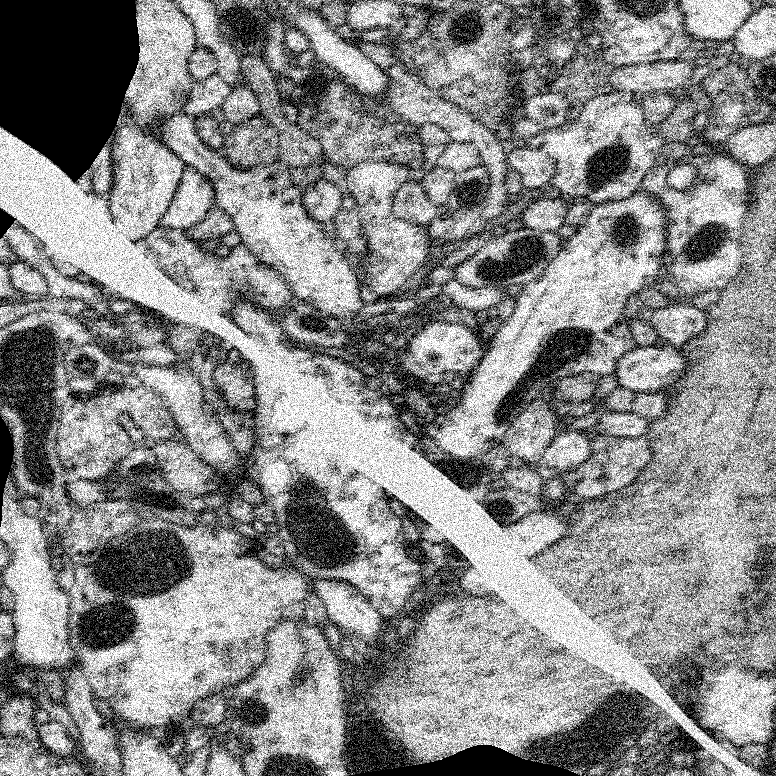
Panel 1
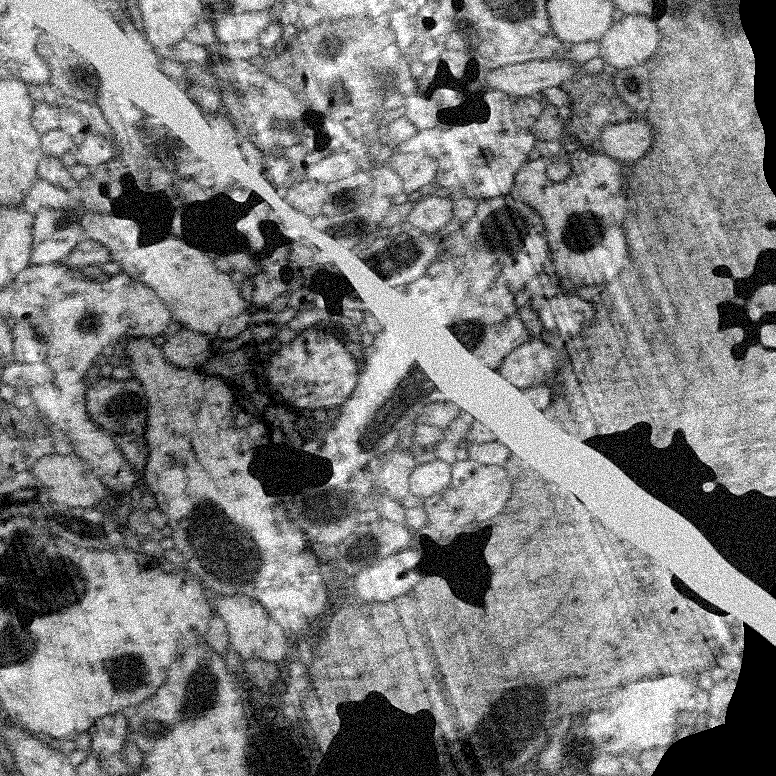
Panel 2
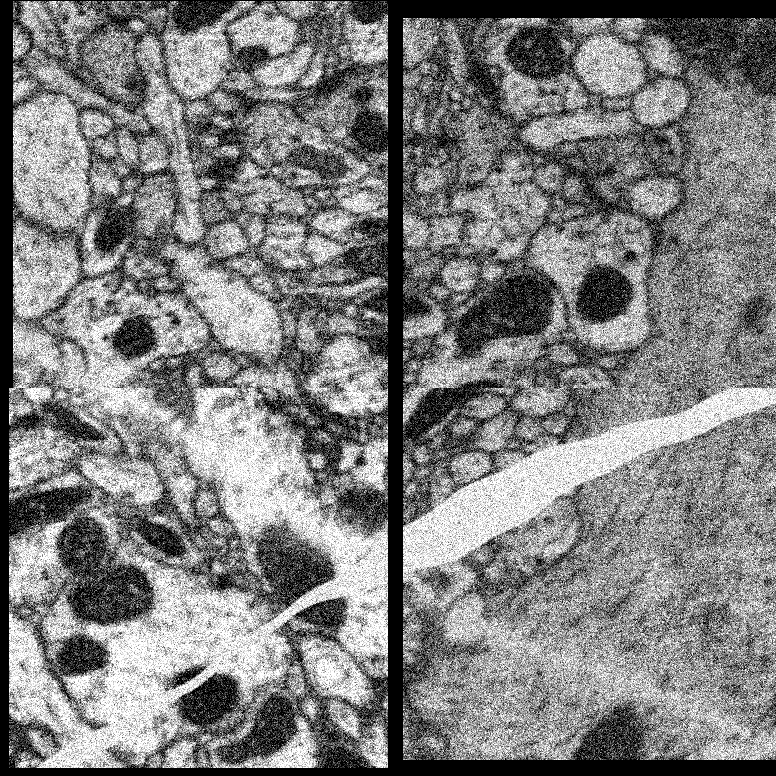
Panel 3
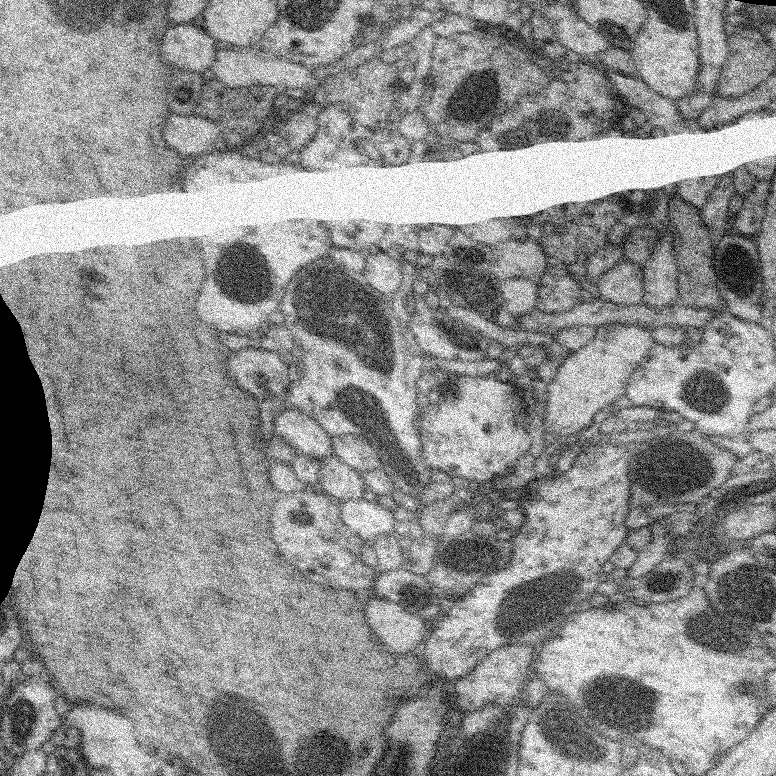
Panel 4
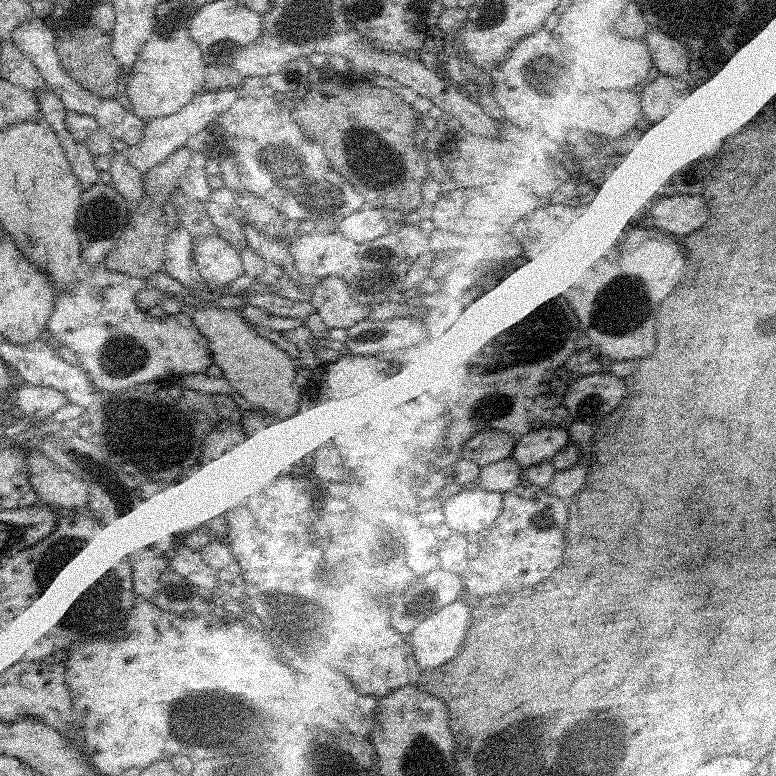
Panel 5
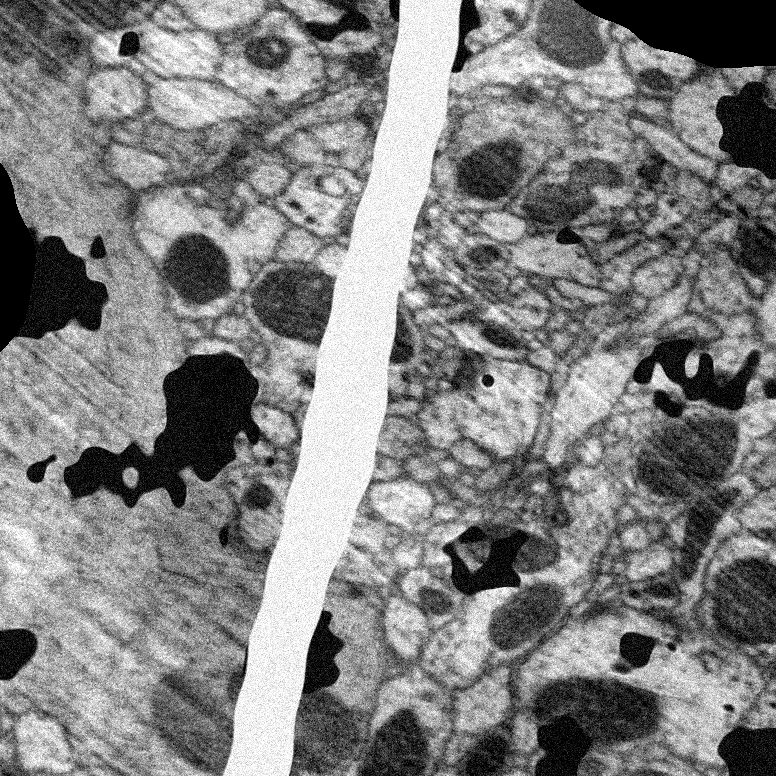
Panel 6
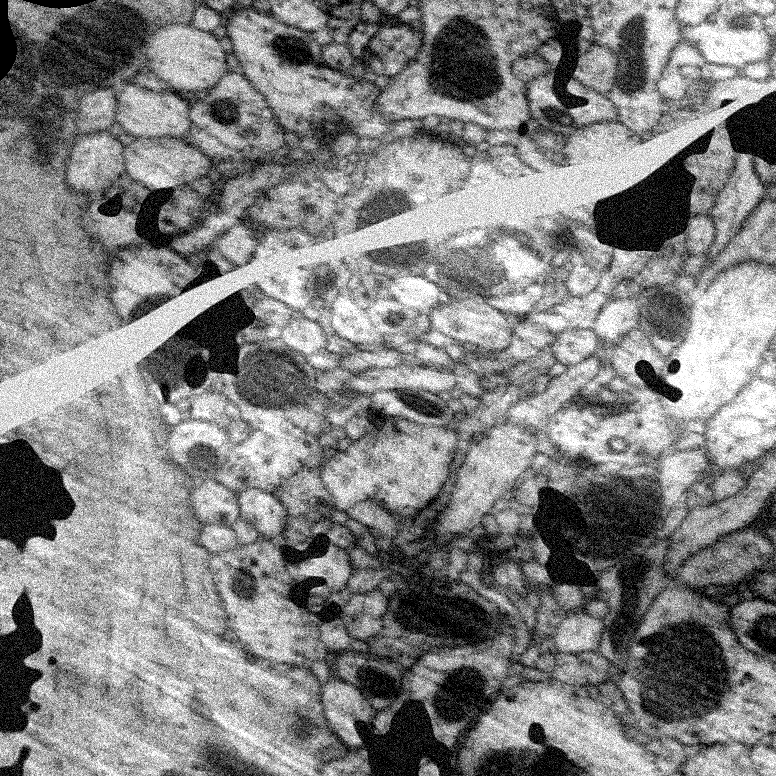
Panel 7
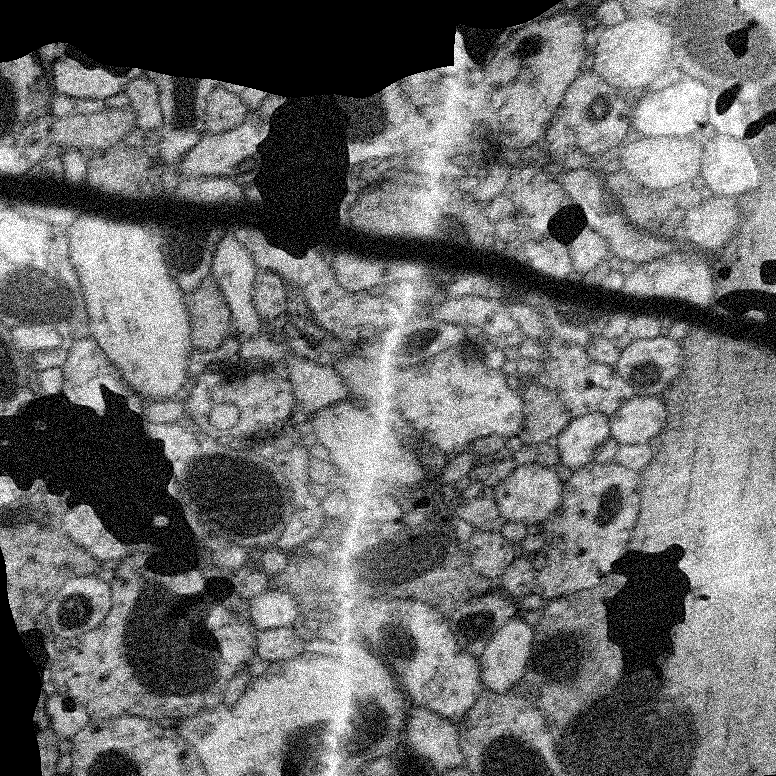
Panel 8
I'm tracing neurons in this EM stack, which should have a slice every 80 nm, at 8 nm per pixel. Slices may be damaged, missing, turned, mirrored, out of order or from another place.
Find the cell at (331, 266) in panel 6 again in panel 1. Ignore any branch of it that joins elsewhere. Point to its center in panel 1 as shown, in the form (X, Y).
(547, 215)

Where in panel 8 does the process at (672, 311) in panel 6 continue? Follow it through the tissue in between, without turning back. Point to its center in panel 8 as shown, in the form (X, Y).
(314, 386)

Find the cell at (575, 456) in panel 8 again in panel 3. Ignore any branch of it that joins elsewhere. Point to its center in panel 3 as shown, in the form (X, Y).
(540, 399)

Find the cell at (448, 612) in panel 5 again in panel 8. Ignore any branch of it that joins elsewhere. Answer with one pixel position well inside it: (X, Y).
(504, 658)

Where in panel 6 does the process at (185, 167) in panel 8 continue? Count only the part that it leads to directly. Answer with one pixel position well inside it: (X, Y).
(659, 61)

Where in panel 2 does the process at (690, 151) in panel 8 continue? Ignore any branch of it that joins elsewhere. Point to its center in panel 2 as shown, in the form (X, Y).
(522, 80)

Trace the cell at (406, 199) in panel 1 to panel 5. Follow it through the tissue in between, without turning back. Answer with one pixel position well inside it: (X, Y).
(337, 310)

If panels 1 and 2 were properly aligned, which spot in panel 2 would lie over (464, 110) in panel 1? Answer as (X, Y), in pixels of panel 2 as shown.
(333, 121)

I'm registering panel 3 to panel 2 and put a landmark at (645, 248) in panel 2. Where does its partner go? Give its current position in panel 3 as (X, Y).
(669, 309)

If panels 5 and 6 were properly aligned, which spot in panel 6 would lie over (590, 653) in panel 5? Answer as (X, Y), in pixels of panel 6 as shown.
(199, 616)

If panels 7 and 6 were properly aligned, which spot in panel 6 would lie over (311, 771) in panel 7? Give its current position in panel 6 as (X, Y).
(367, 689)

